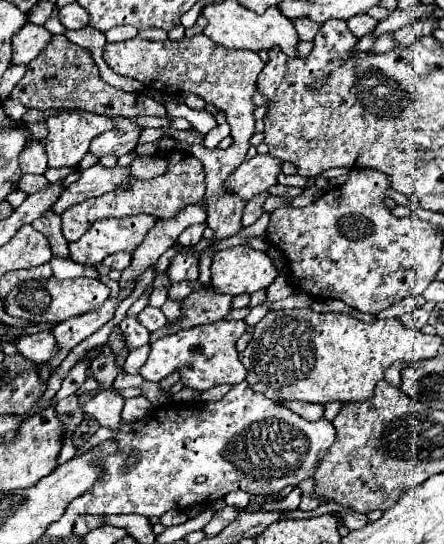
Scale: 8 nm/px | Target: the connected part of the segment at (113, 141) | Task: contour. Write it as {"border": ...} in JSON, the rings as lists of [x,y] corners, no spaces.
{"border":[[[117,117],[115,119],[115,129],[111,131],[105,131],[101,135],[97,135],[93,141],[91,141],[91,153],[97,155],[97,157],[103,157],[103,155],[125,155],[125,153],[131,153],[137,143],[139,143],[139,135],[141,135],[141,129],[133,119],[125,119],[125,117]]]}

